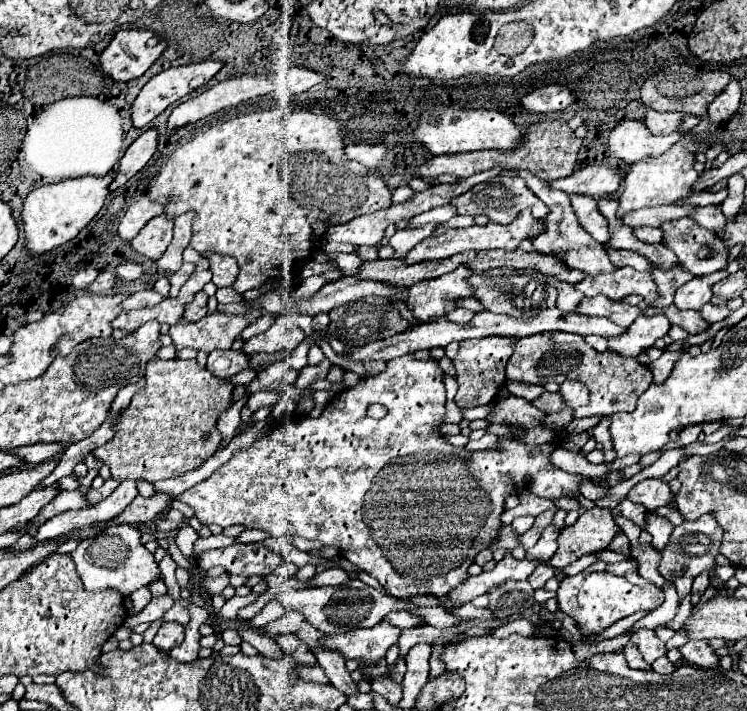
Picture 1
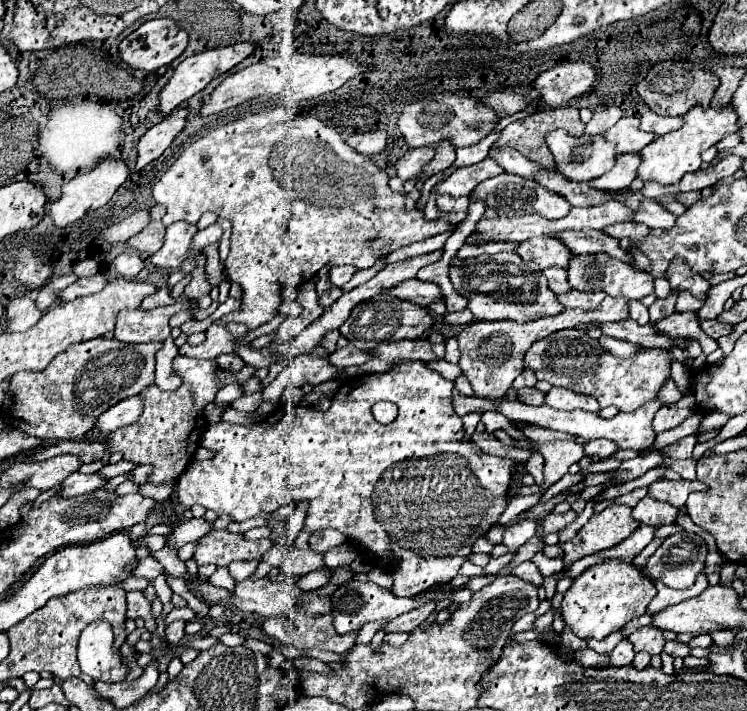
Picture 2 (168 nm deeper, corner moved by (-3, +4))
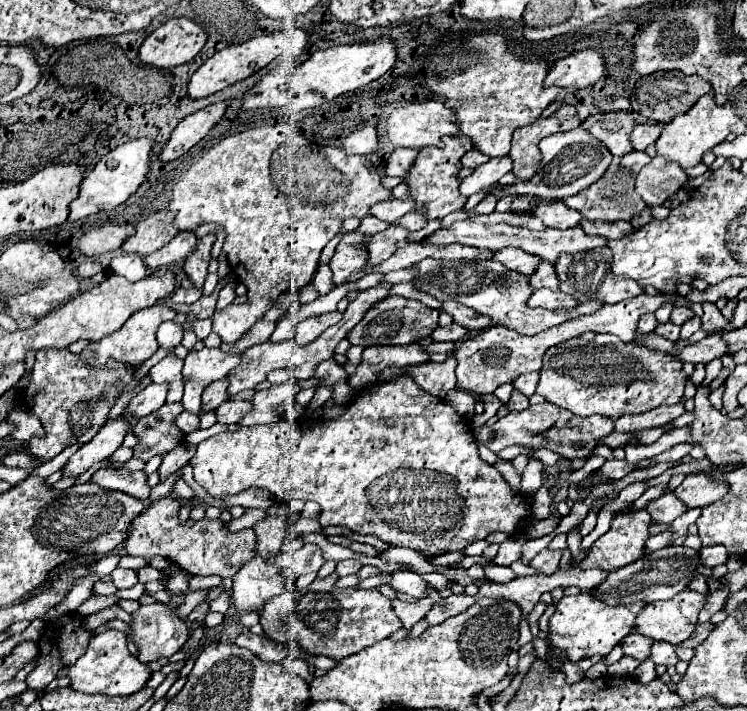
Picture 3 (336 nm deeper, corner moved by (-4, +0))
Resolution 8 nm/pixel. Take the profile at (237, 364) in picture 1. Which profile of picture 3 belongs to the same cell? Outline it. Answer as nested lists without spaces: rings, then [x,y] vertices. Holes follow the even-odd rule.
[[[223,377],[223,379],[213,381],[213,383],[203,391],[203,411],[205,411],[205,413],[207,413],[207,411],[217,409],[223,401],[227,401],[227,399],[229,399],[227,387],[229,387],[227,377]]]

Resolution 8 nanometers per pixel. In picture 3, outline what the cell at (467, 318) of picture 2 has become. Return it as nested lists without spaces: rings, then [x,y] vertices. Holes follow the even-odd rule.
[[[451,323],[447,327],[437,327],[431,335],[433,341],[457,341],[457,339],[463,339],[465,335],[469,333],[467,327],[459,325],[459,323]]]

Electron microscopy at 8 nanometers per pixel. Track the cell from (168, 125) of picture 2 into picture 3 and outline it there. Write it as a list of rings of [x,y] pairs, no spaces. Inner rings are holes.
[[[229,101],[223,103],[215,103],[209,105],[197,113],[187,115],[169,135],[167,143],[163,145],[161,153],[157,155],[159,161],[173,161],[177,157],[181,157],[185,151],[189,151],[197,141],[201,141],[207,131],[221,119],[221,115],[225,113],[225,107],[229,105]]]

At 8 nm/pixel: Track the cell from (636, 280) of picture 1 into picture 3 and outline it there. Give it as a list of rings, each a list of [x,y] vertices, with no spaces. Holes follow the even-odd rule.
[[[595,247],[593,251],[587,251],[581,255],[571,255],[571,257],[563,255],[555,263],[559,281],[561,281],[561,291],[573,295],[581,303],[585,303],[587,299],[597,299],[603,303],[619,303],[619,301],[625,301],[629,297],[641,295],[645,289],[639,283],[635,283],[633,279],[623,279],[623,277],[613,275],[611,261],[613,261],[613,257],[611,257],[611,251],[607,247]]]

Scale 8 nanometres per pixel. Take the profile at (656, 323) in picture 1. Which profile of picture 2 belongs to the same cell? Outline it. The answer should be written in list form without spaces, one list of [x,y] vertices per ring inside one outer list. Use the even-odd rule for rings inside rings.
[[[674,313],[662,321],[656,323],[656,329],[670,335],[670,337],[690,337],[700,341],[704,355],[710,355],[712,351],[718,349],[718,343],[714,339],[710,339],[698,323],[698,315],[696,313]]]

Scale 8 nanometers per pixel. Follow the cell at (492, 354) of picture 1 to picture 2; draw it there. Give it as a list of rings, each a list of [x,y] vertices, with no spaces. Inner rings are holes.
[[[606,297],[598,309],[564,309],[554,317],[544,317],[532,323],[514,323],[514,321],[476,321],[464,327],[458,333],[460,343],[460,369],[470,381],[472,389],[480,397],[500,399],[512,387],[514,379],[524,371],[524,355],[528,347],[560,329],[584,329],[590,323],[616,323],[628,319],[628,299],[624,297]]]

